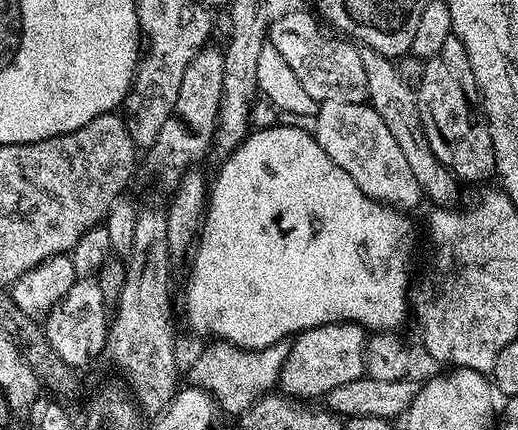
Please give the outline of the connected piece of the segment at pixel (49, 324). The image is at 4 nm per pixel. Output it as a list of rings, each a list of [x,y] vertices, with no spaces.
[[[79,279],[61,297],[60,303],[49,310],[43,321],[43,328],[51,347],[55,347],[55,355],[63,359],[63,363],[74,367],[82,367],[88,361],[104,354],[107,349],[107,338],[111,328],[110,318],[105,318],[107,302],[103,291],[99,291],[96,280]]]

